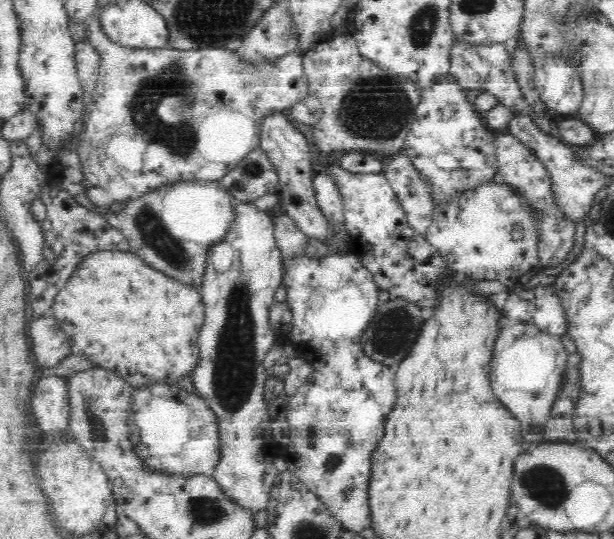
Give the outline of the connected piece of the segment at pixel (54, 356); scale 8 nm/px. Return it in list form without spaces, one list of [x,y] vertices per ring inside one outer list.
[[[52,319],[34,321],[30,329],[30,339],[34,341],[32,343],[34,361],[44,370],[55,368],[66,357],[72,355],[66,335],[60,333],[60,327]]]

